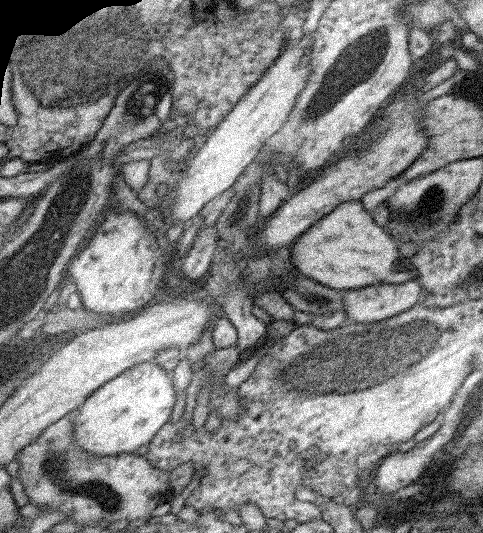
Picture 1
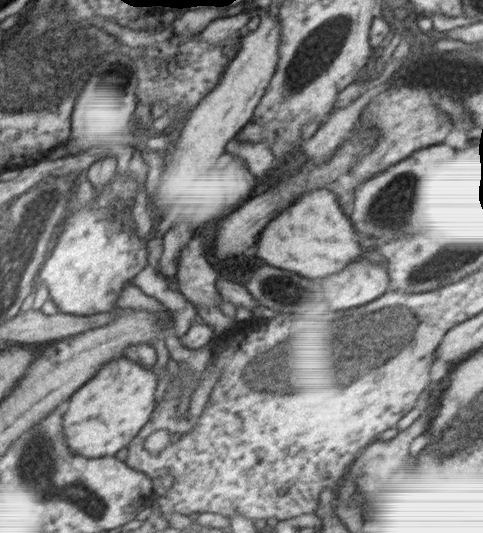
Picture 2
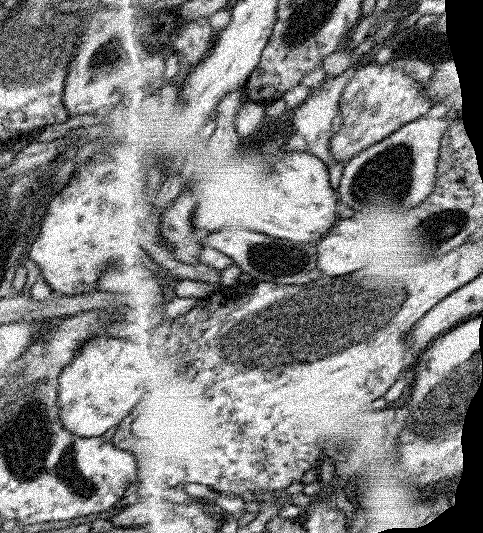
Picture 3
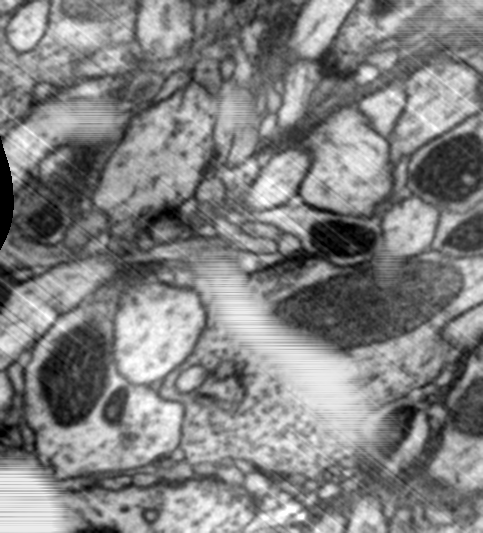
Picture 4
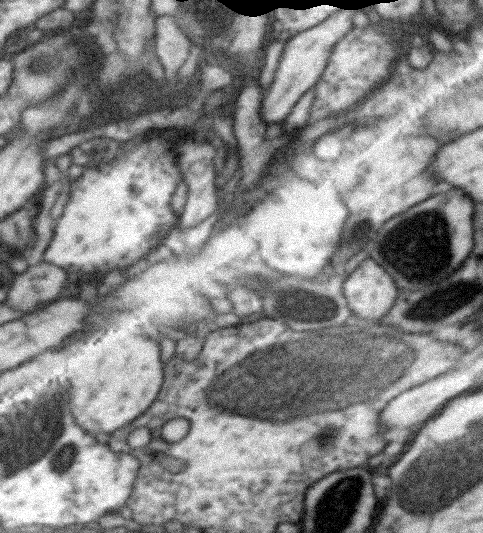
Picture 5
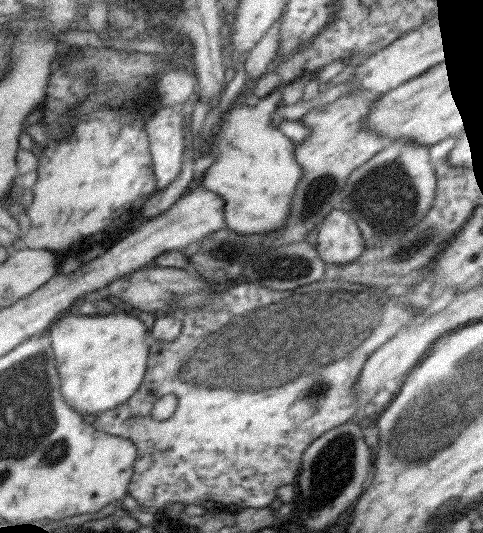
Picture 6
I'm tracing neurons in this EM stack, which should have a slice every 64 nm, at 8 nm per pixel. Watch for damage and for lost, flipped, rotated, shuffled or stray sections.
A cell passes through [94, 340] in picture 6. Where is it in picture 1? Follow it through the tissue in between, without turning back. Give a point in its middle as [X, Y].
[121, 419]

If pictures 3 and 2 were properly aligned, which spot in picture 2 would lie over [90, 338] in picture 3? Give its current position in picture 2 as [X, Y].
[100, 356]

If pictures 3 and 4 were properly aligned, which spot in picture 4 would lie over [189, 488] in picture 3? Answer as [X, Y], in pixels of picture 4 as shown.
[235, 460]

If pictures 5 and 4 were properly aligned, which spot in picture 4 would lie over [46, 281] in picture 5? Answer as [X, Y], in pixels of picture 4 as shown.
[96, 221]

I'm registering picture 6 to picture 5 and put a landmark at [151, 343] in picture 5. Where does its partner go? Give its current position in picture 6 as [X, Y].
[131, 325]

